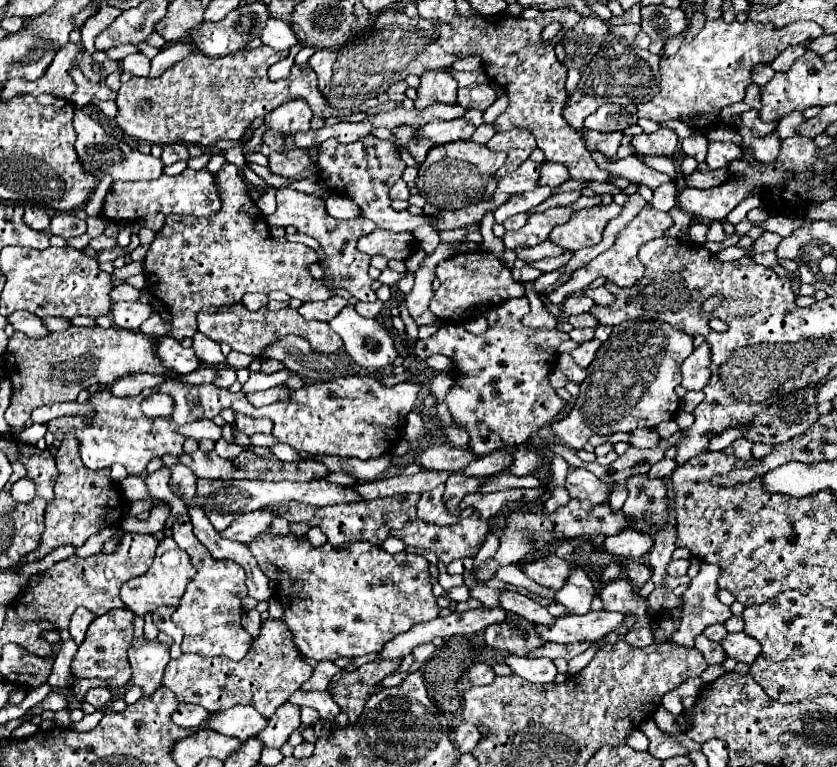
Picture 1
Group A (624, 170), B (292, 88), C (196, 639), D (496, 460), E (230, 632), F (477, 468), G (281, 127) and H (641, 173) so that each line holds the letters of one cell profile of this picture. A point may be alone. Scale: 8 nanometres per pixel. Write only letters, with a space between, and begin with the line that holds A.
A H
B
C E
D F
G

